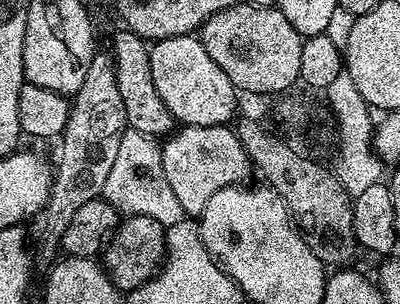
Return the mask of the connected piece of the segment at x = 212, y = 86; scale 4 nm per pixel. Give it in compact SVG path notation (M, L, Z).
M197 36L169 37L150 45L152 83L160 91L160 99L174 116L175 122L196 127L230 125L235 120L234 108L238 105L239 94L232 79L216 67L216 59L208 55Z

